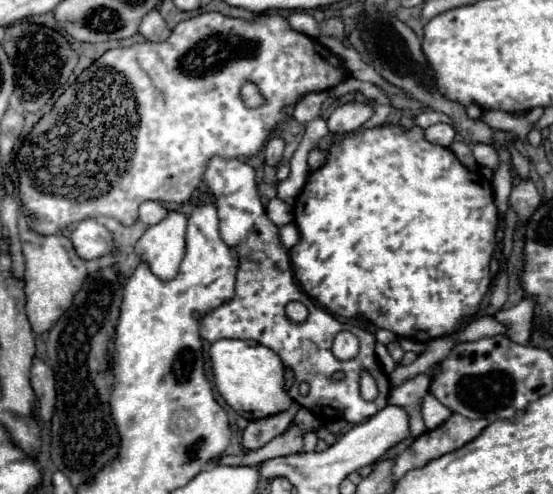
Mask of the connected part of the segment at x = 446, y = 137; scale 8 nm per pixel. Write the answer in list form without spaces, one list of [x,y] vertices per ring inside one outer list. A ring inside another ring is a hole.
[[[440,122],[440,124],[430,126],[430,128],[424,132],[424,136],[428,138],[428,142],[440,144],[440,146],[450,146],[450,144],[454,142],[454,138],[456,138],[456,130],[454,130],[450,124]]]

